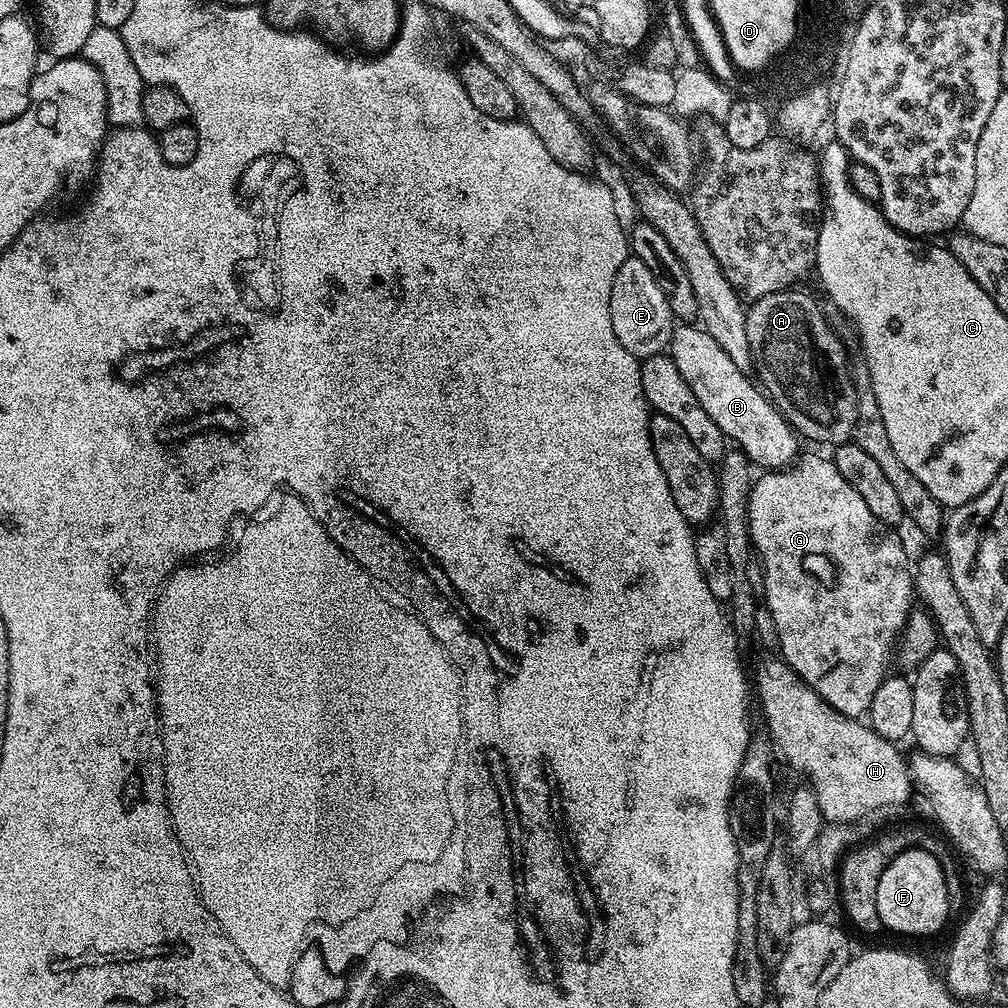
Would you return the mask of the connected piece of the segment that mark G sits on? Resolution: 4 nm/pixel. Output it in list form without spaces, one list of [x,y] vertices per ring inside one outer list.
[[[801,455],[799,459],[788,465],[783,470],[768,470],[763,473],[764,477],[757,479],[752,486],[752,492],[748,496],[748,538],[751,547],[754,549],[754,556],[758,563],[762,566],[764,571],[764,587],[762,589],[762,595],[764,595],[763,603],[770,610],[770,614],[774,618],[776,623],[776,629],[778,630],[778,638],[780,639],[780,647],[778,649],[779,655],[796,671],[800,677],[808,683],[809,686],[826,701],[835,712],[842,713],[843,716],[849,718],[860,718],[865,715],[870,706],[870,702],[874,698],[874,690],[878,690],[878,686],[886,678],[886,673],[889,671],[888,659],[892,656],[892,647],[897,647],[898,641],[901,639],[901,635],[905,629],[905,624],[908,621],[909,613],[914,608],[914,572],[910,567],[910,560],[908,564],[908,552],[904,549],[904,544],[895,536],[893,529],[887,524],[883,524],[878,518],[874,518],[874,513],[866,507],[866,502],[858,494],[858,490],[854,490],[854,486],[850,486],[850,482],[846,482],[846,478],[842,478],[842,474],[838,474],[838,466],[827,455],[825,456],[804,456]]]

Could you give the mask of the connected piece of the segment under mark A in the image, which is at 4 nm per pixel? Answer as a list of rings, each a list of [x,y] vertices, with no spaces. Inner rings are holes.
[[[800,290],[771,292],[760,300],[751,301],[746,311],[746,338],[752,351],[754,372],[760,375],[759,387],[803,439],[805,436],[808,440],[835,446],[852,439],[854,422],[858,418],[858,388],[852,385],[844,344],[836,337],[839,336],[837,329],[828,323],[821,301],[796,291]]]

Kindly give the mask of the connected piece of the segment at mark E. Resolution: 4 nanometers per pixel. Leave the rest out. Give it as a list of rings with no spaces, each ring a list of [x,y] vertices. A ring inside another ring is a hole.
[[[630,258],[618,266],[618,274],[614,274],[614,286],[610,286],[610,326],[614,326],[614,335],[618,342],[630,350],[637,358],[659,356],[668,347],[672,336],[674,317],[670,310],[670,302],[666,302],[666,294],[662,294],[662,286],[650,274],[650,269],[640,260]]]

